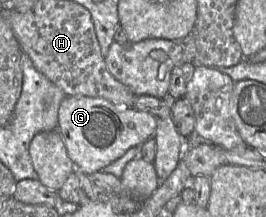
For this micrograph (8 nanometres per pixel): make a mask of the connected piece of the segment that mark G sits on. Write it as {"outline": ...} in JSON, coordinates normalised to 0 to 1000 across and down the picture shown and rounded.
{"outline":[[[244,442],[218,507],[218,604],[248,673],[252,710],[320,802],[380,788],[481,687],[530,668],[579,631],[590,539],[508,502],[429,484],[380,447]]]}

